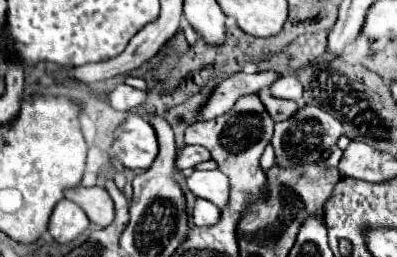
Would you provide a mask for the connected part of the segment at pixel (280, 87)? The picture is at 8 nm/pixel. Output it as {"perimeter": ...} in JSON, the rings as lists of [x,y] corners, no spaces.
{"perimeter":[[[295,74],[281,76],[279,80],[275,80],[271,84],[269,90],[275,98],[285,98],[285,100],[295,100],[295,102],[303,100],[303,86],[301,86],[301,82],[297,80]]]}

